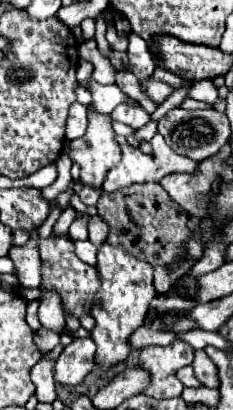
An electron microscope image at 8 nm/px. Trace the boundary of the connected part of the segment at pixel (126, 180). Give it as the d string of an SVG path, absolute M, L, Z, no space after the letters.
M161 134L153 138L153 154L143 154L139 148L123 146L121 162L107 172L103 182L105 192L115 192L119 188L137 184L137 182L159 182L163 176L175 172L195 172L201 162L187 160L167 146Z

